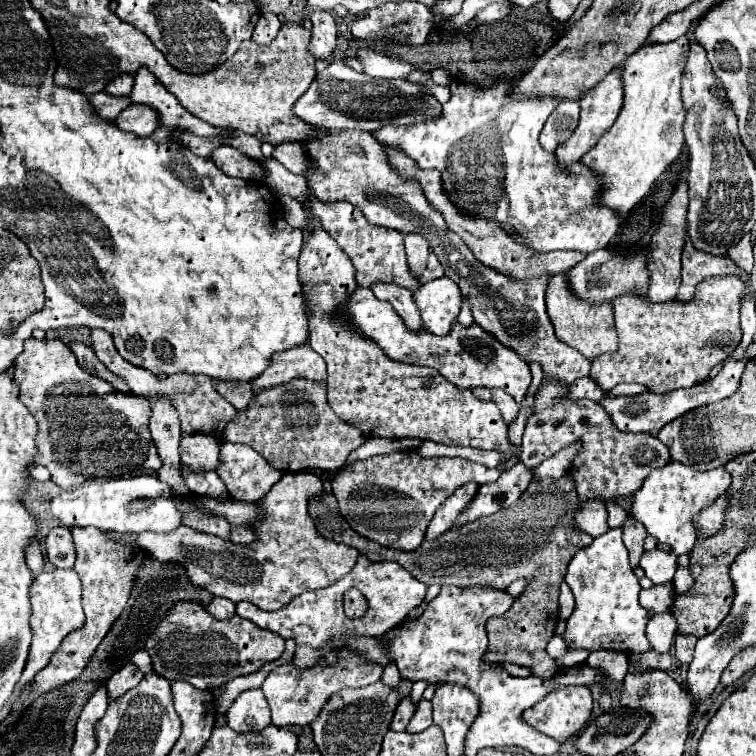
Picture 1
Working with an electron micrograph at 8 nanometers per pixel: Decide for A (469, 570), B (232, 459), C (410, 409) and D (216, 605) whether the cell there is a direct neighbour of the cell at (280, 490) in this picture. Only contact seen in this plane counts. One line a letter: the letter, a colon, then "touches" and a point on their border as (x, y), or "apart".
A: touches (319, 532)
B: touches (273, 484)
C: apart
D: touches (225, 598)

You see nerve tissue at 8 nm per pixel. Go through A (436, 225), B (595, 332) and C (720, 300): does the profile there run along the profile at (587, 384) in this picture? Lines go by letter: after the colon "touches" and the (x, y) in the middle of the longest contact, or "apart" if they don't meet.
A: touches (577, 379)
B: apart
C: touches (596, 385)

